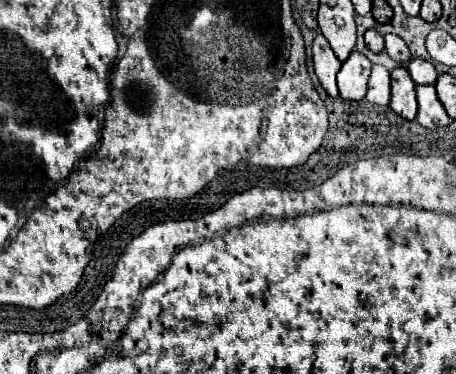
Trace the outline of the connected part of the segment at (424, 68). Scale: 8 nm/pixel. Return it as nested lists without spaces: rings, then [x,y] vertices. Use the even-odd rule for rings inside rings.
[[[412,59],[408,63],[408,71],[412,75],[412,81],[416,85],[434,85],[438,79],[438,73],[430,61],[424,59]]]

